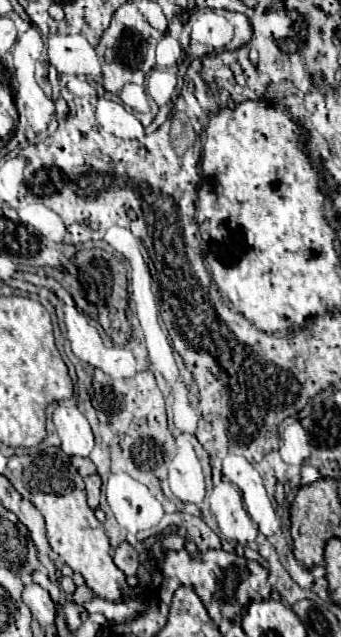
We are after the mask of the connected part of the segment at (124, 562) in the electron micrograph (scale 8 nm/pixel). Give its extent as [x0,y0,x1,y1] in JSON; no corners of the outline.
[114,541,140,575]

